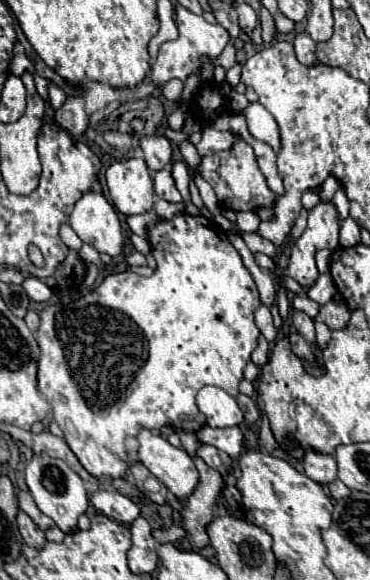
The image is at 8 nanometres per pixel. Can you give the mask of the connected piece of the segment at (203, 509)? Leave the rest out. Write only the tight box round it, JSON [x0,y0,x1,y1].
[169,455,223,549]

